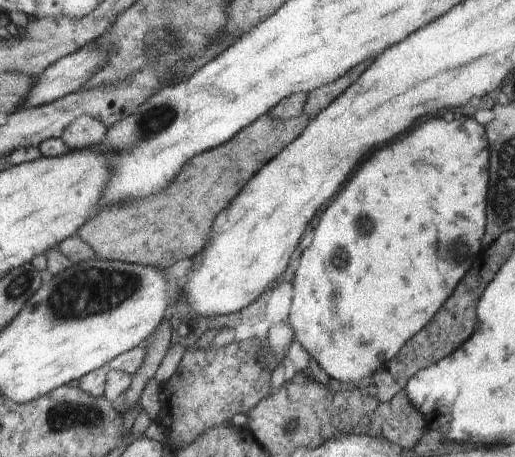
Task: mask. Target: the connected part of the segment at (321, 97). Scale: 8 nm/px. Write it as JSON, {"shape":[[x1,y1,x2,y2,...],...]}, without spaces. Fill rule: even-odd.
{"shape":[[371,61,363,62,362,65,355,66,351,69,349,73,345,76,338,78,337,81,331,82,331,84,326,84,319,86,309,94,309,100,306,102,306,108,303,110,307,114,307,118,311,121,317,117,317,114,321,113,323,109,327,108,331,102,337,100,345,90,349,89,362,73,369,68]]}

